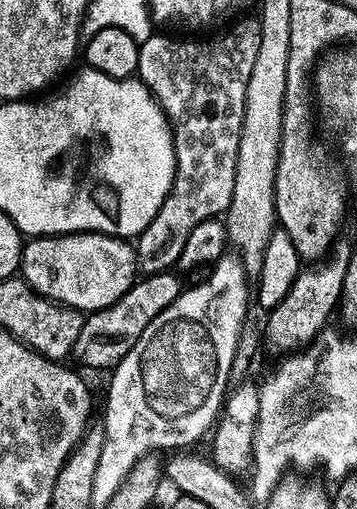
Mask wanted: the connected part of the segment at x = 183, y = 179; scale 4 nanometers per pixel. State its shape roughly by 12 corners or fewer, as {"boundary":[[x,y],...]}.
{"boundary":[[256,18],[139,43],[176,177],[134,244],[169,271],[233,204]]}

